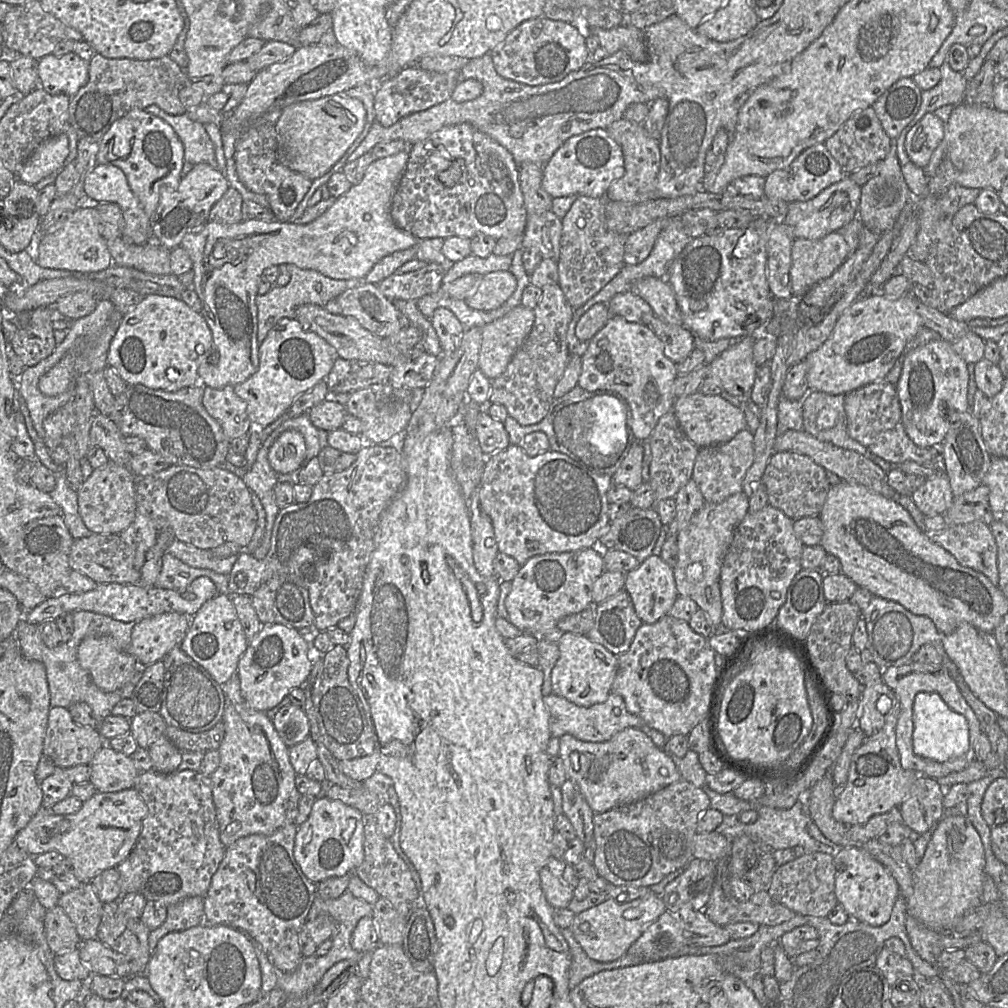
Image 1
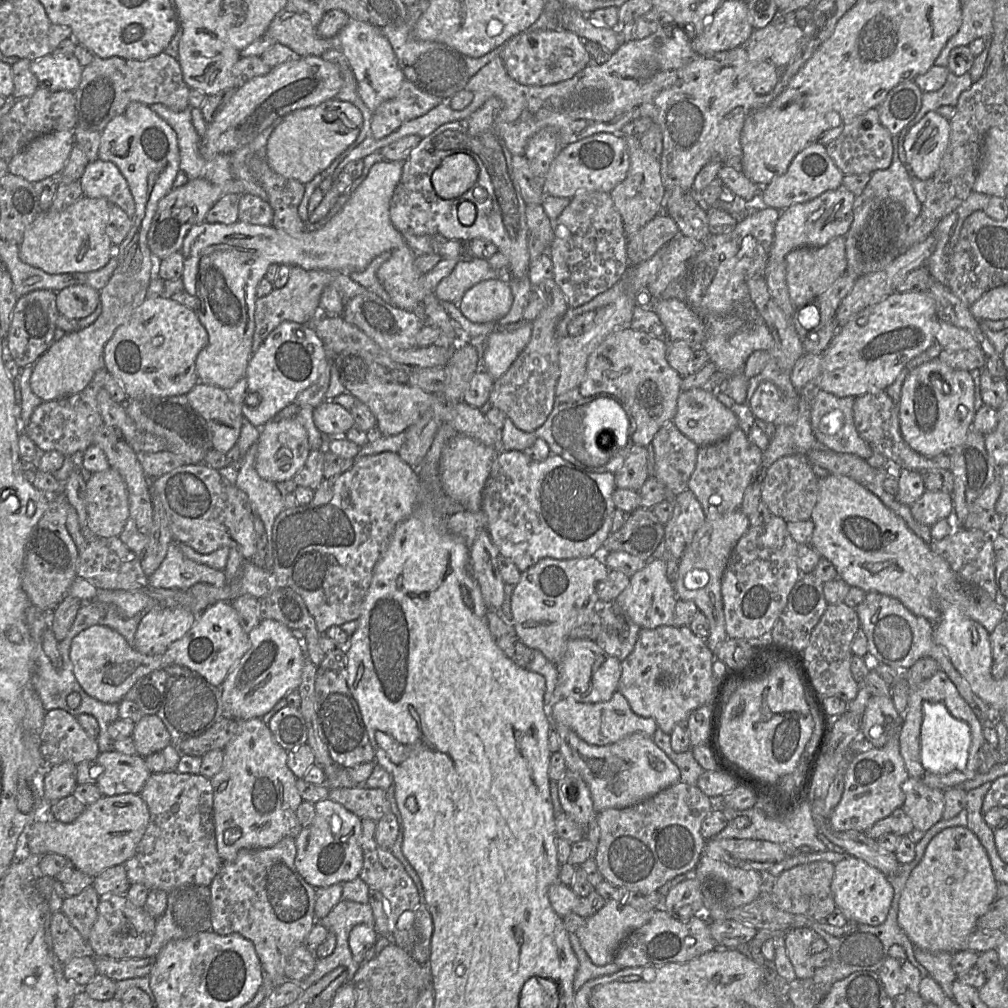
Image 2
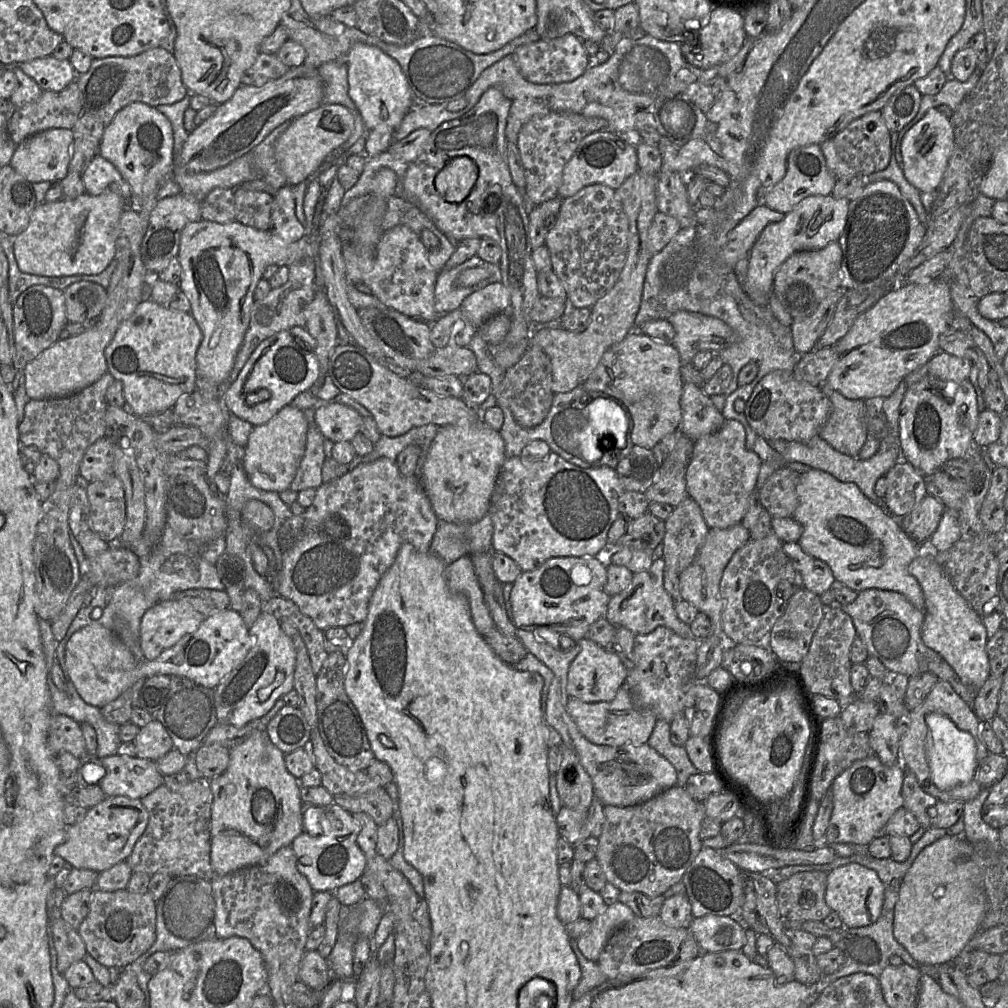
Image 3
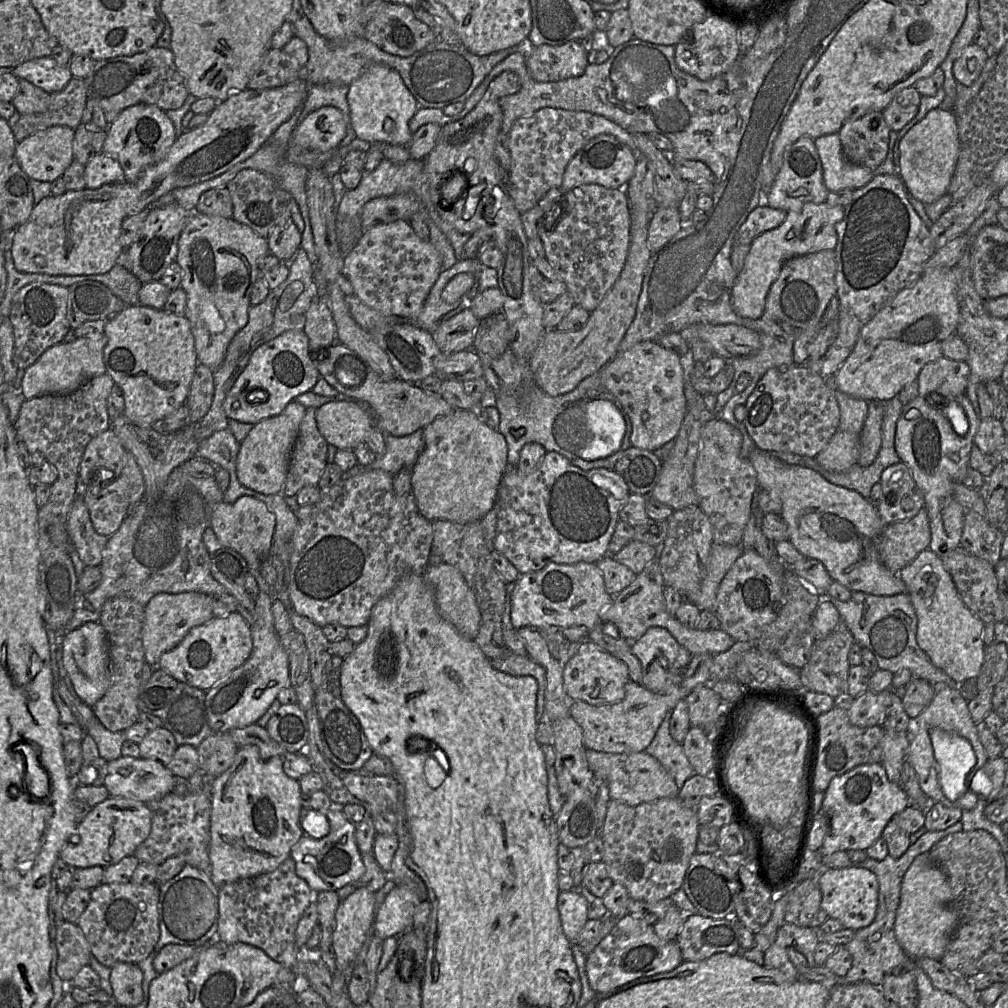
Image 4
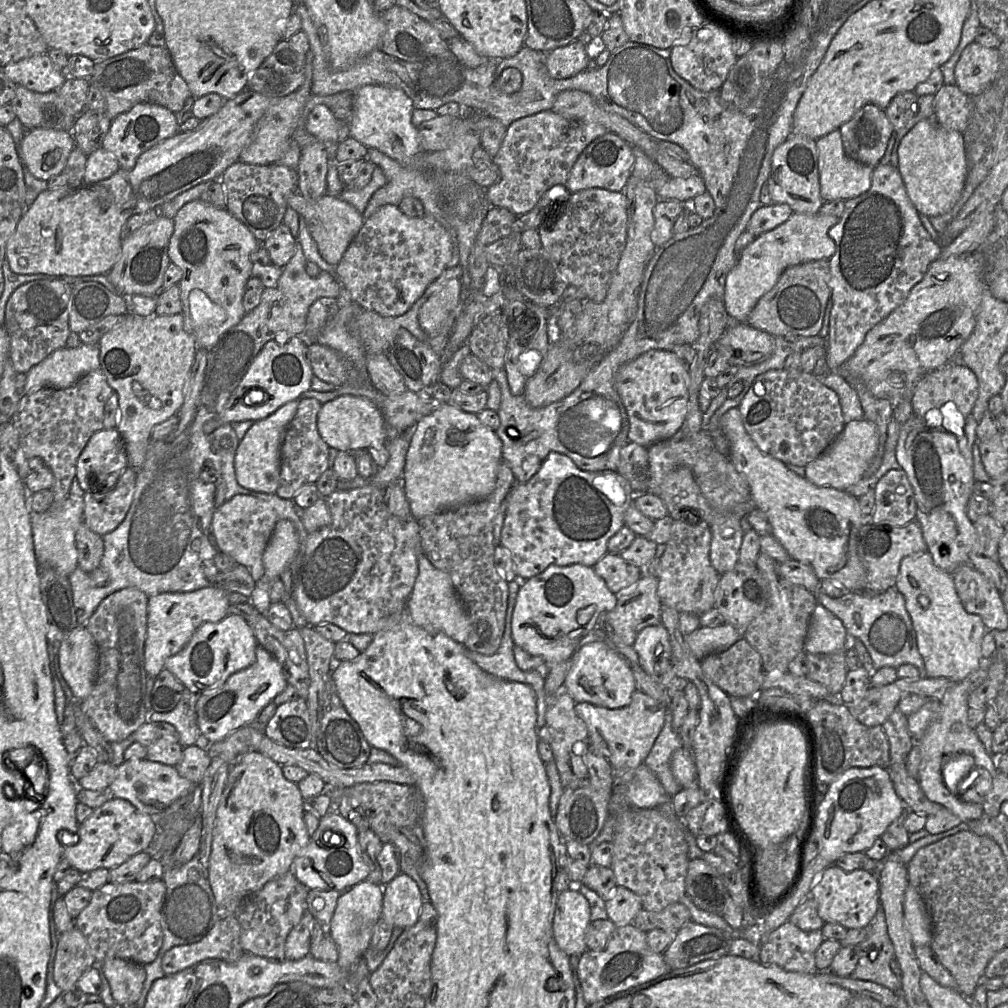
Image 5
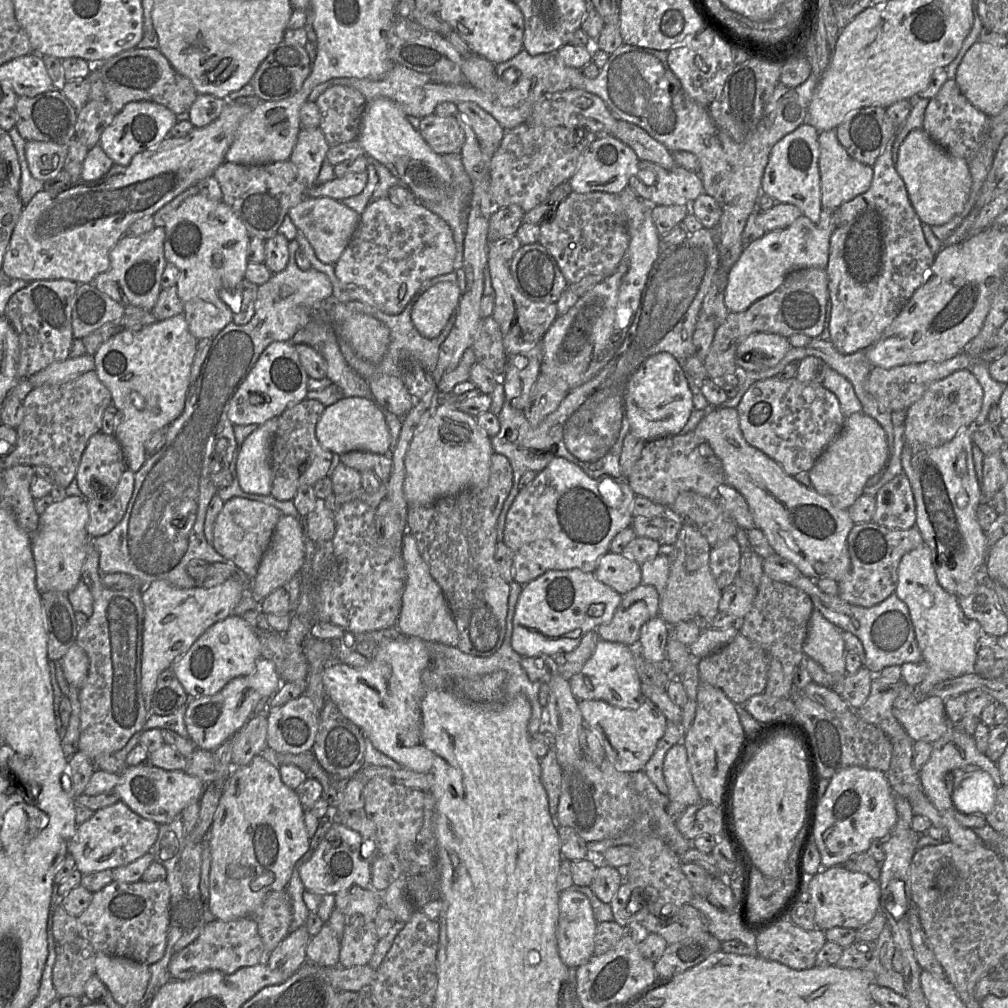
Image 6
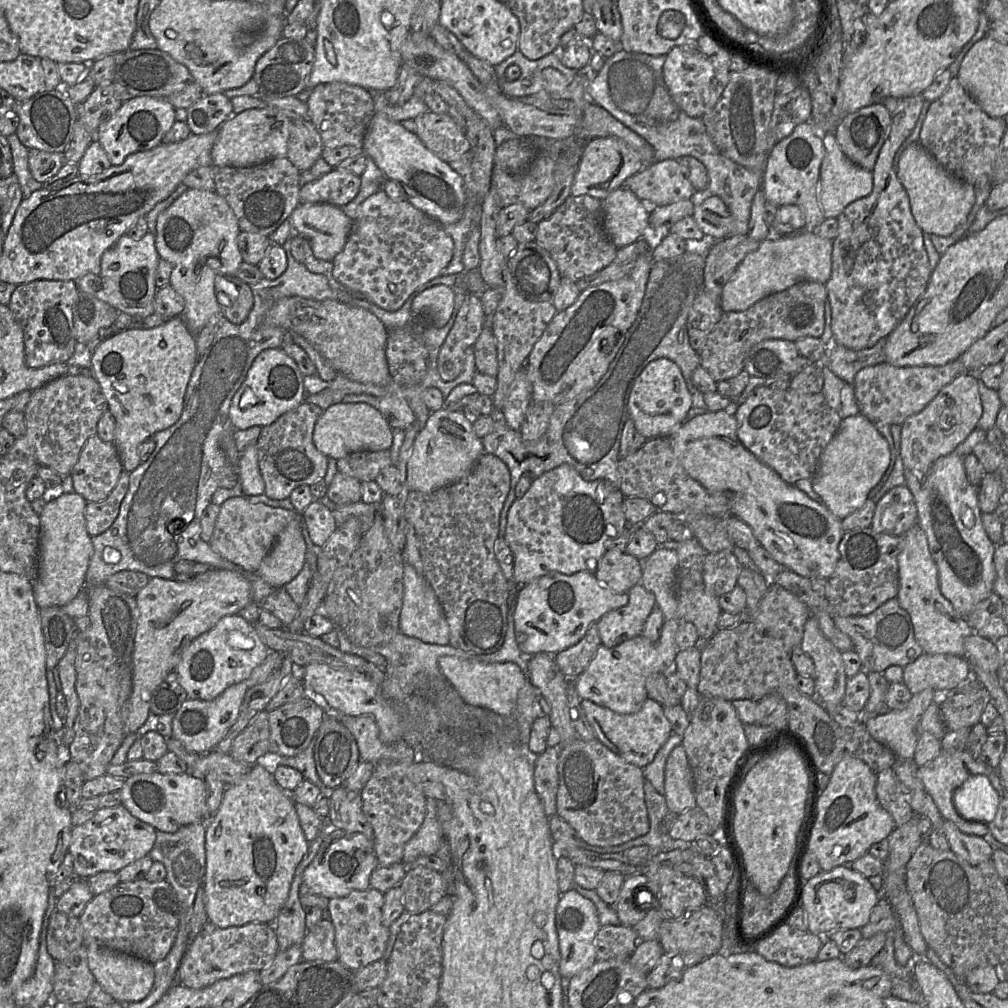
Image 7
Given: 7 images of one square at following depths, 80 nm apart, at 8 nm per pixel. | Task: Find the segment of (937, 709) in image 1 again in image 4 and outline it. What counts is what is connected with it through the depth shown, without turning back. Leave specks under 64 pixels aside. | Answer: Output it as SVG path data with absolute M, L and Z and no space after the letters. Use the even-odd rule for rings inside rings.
M931 728L931 739L935 744L940 786L946 797L955 801L969 789L970 774L977 762L975 752L968 740L939 728Z

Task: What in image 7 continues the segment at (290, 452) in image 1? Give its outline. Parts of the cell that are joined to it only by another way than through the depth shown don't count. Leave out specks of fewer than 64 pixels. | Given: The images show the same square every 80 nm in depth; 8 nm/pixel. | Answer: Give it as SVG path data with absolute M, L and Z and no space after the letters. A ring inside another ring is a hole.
M256 443L250 444L241 453L238 463L238 476L244 495L264 494L265 482L258 465L258 450Z

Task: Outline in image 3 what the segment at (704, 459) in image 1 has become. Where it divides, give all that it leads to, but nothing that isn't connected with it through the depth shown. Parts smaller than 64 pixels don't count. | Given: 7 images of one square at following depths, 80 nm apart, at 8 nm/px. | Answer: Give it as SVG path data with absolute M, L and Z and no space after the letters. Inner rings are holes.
M735 420L724 421L722 427L694 442L686 472L688 496L699 505L709 529L726 529L742 522L751 492L756 486L762 460L745 447L745 430Z

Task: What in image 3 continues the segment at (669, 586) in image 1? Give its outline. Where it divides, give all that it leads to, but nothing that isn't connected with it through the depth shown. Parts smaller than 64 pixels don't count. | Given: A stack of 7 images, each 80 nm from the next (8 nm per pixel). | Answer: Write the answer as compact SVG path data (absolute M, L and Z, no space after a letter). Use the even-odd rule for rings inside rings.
M661 558L654 560L648 570L633 573L633 579L627 589L610 598L606 620L614 626L630 630L635 636L649 634L658 626L664 626L682 638L696 639L689 625L679 620L676 615L675 601L664 589L664 571L665 561Z

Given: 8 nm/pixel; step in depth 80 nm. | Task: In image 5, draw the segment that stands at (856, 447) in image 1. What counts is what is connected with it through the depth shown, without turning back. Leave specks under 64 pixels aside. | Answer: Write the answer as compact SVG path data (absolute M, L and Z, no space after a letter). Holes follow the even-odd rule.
M838 372L829 373L822 383L838 395L845 424L864 418L857 392Z

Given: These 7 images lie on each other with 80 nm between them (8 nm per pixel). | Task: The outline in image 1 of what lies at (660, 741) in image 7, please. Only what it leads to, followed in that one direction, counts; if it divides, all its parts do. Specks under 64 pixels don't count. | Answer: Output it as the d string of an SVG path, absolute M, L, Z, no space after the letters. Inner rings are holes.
M613 691L610 692L605 702L590 707L578 706L553 693L544 697L544 703L550 715L551 736L557 738L570 734L581 741L605 742L626 728L641 728L645 725L643 719L626 709L624 699Z

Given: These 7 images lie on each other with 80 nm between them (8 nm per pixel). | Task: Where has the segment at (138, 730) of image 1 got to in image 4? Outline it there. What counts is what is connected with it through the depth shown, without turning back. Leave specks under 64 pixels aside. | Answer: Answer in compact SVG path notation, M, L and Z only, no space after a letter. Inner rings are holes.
M165 727L150 730L138 746L140 758L158 760L165 766L178 747L173 735Z

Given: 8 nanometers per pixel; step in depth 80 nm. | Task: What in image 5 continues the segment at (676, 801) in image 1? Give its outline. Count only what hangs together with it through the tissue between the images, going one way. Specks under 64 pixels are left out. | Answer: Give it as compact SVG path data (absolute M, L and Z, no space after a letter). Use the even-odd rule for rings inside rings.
M628 808L615 815L611 869L617 886L624 886L641 900L645 910L659 912L679 902L685 893L690 862L683 819L671 820L658 808Z

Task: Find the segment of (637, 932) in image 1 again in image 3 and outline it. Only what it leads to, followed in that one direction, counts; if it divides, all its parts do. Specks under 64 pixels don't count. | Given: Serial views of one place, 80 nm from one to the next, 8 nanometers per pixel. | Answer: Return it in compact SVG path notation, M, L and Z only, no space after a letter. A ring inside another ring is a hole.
M620 901L607 906L606 910L591 921L588 932L577 940L581 953L590 961L597 962L611 934L634 917L635 913Z

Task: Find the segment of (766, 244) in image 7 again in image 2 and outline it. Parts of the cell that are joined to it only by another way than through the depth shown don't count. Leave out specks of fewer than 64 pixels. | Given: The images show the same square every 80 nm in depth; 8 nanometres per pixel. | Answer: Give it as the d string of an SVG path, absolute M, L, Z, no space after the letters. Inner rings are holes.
M840 185L812 200L796 203L782 210L774 227L768 261L785 259L790 251L799 247L821 247L837 236L845 236L853 221L856 198L851 191Z

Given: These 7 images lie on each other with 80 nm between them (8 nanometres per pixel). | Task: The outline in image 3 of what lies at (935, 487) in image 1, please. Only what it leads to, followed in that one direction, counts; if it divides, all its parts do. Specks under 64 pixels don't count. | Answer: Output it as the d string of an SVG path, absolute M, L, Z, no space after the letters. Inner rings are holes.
M927 494L915 509L902 517L899 525L916 543L922 545L928 543L945 510L941 501Z

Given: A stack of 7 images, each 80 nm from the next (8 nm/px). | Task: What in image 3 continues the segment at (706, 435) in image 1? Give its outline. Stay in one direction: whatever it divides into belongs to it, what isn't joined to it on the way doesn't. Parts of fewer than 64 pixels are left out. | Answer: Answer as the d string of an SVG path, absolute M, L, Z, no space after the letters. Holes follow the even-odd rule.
M694 383L683 384L680 407L682 420L679 430L693 441L718 431L725 421L710 396Z

